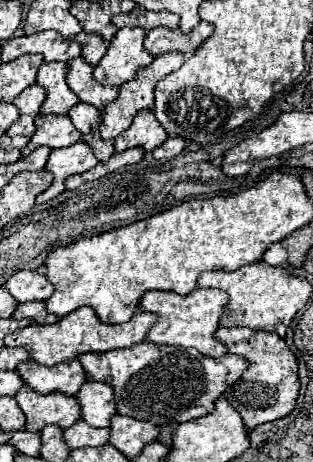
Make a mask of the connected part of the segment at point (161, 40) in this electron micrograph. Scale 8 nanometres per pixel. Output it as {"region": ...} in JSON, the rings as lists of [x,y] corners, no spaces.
{"region":[[[200,22],[188,34],[180,32],[180,28],[168,30],[168,28],[162,28],[160,26],[160,28],[152,28],[146,34],[144,48],[153,56],[158,56],[166,52],[174,52],[174,50],[190,56],[202,44],[202,40],[206,40],[212,32],[214,32],[214,26],[210,22]]]}

